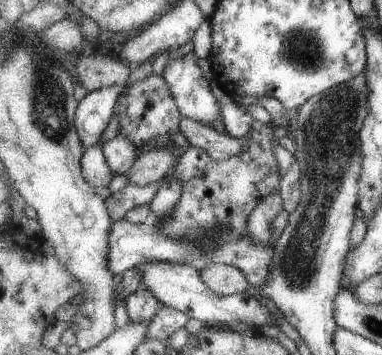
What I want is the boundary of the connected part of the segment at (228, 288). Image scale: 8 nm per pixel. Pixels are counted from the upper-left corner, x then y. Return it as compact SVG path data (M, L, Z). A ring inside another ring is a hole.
M224 263L208 264L200 270L202 280L219 296L245 293L251 284L240 268Z

